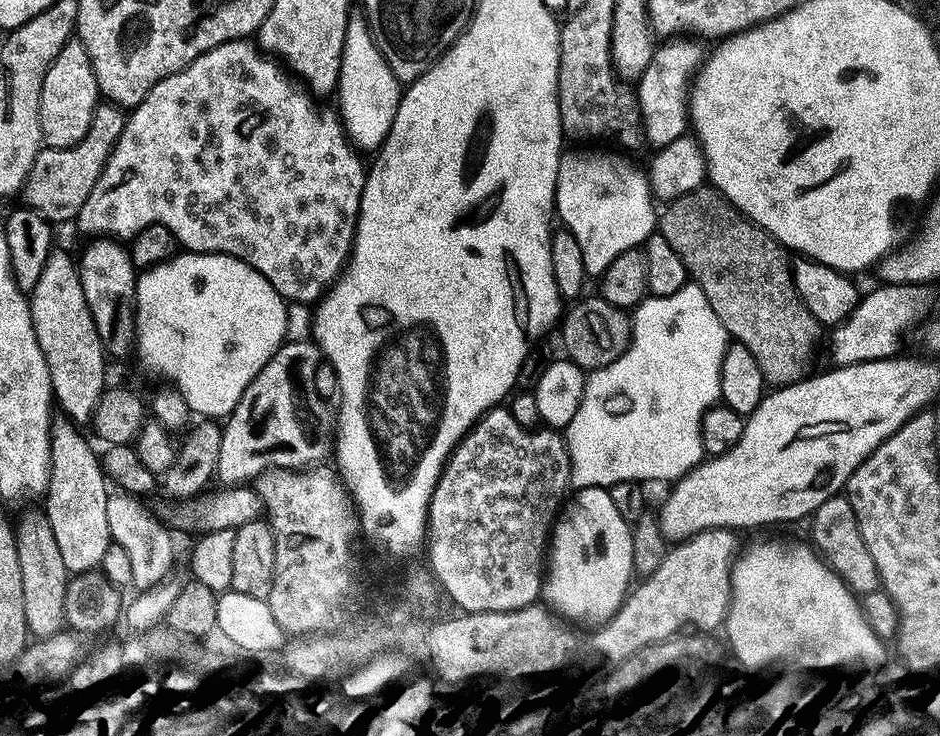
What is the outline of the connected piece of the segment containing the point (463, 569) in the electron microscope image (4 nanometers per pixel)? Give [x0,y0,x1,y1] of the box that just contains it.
[422,402,579,612]

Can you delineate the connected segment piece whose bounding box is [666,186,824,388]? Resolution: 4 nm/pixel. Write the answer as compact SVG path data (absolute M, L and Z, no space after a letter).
M723 186L709 187L676 209L672 221L666 224L667 243L672 244L674 250L690 262L690 266L694 266L697 281L714 302L718 314L722 314L737 345L755 358L771 387L799 384L813 365L812 352L821 346L824 327L799 295L794 280L794 264L784 249L785 241L777 232L771 232L765 224L751 216Z

